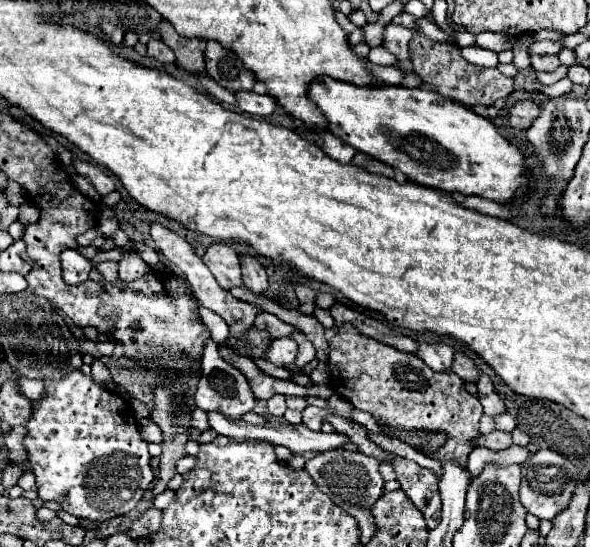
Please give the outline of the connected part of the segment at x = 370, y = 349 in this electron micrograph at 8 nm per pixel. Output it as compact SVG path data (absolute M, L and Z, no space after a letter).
M342 324L340 334L330 340L328 360L332 374L330 386L354 408L370 412L382 426L446 432L448 440L434 458L456 456L456 460L462 460L466 466L466 458L472 450L468 442L480 434L478 422L484 412L478 398L464 390L460 376L454 374L454 382L438 382L440 374L430 370L418 356L368 338L352 324Z

